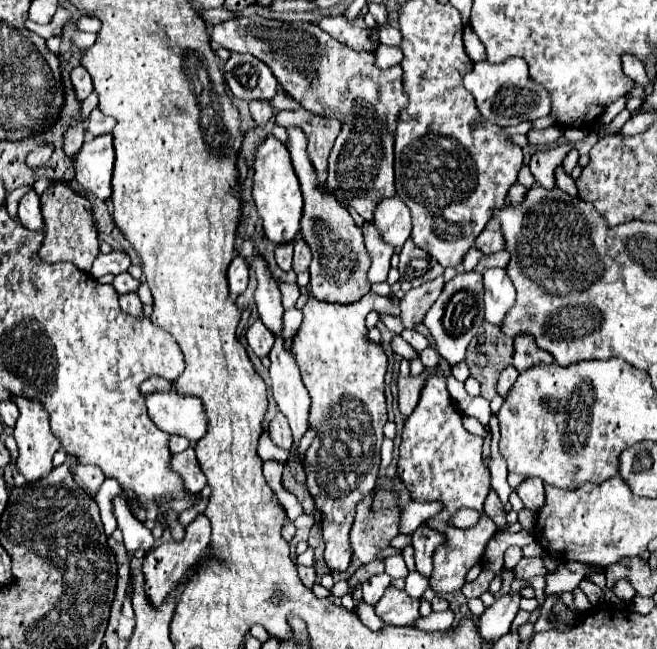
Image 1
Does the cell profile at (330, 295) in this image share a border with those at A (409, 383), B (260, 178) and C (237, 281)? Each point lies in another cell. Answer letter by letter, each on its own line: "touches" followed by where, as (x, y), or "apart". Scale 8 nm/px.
A: apart
B: touches (299, 186)
C: apart

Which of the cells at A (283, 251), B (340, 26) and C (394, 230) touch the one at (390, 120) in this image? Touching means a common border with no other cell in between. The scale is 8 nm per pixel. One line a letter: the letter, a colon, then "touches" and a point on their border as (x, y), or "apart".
A: apart
B: touches (342, 42)
C: touches (379, 202)

